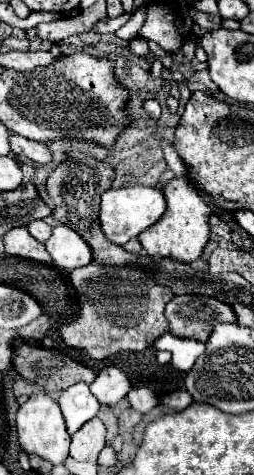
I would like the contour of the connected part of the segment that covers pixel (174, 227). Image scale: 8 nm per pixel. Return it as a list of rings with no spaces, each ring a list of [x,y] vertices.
[[[175,177],[175,179],[165,181],[161,191],[167,201],[167,213],[163,213],[163,217],[151,229],[145,229],[139,235],[139,241],[141,241],[143,249],[147,251],[147,255],[151,255],[151,257],[193,261],[201,255],[203,247],[209,241],[207,221],[209,221],[211,209],[203,203],[203,199],[195,193],[195,189],[189,185],[189,181],[185,177]]]

